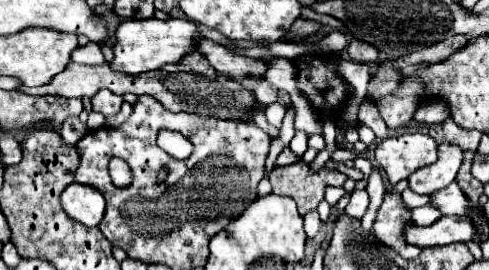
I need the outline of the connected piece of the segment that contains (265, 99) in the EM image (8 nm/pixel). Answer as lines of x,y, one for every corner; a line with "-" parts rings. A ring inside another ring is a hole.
261,81
255,89
257,89
255,93
257,93
257,101
259,101
259,103
269,105
269,103
277,101
277,89
275,89
275,87
271,87
267,81

